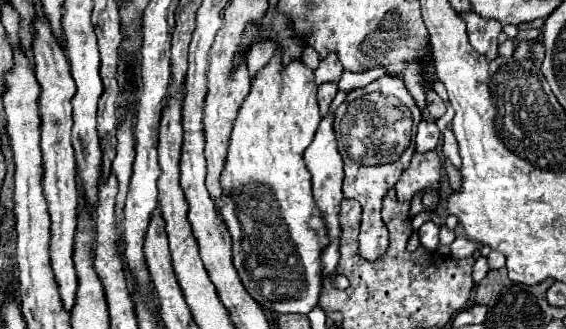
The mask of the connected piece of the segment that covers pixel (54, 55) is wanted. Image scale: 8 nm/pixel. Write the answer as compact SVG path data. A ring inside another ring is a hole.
M37 16L33 22L35 40L33 40L33 60L35 60L35 76L41 86L39 96L39 112L41 112L41 152L43 152L43 190L51 216L51 268L55 280L59 284L59 294L65 312L71 312L75 304L77 292L77 272L73 264L73 240L77 232L77 212L81 204L81 194L77 188L77 168L71 146L71 98L75 94L75 84L69 72L69 64L65 52L59 46L59 40L53 36L45 18Z

